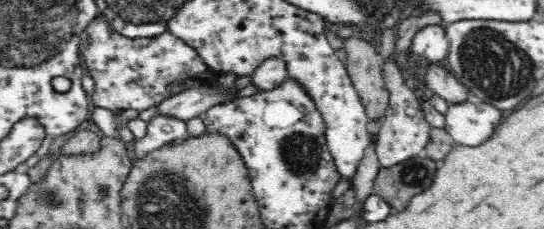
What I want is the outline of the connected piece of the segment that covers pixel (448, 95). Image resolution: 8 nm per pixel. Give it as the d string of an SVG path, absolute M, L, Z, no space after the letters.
M430 62L427 66L427 77L425 84L432 89L433 93L440 95L447 103L463 103L472 97L467 86L464 86L442 64Z

